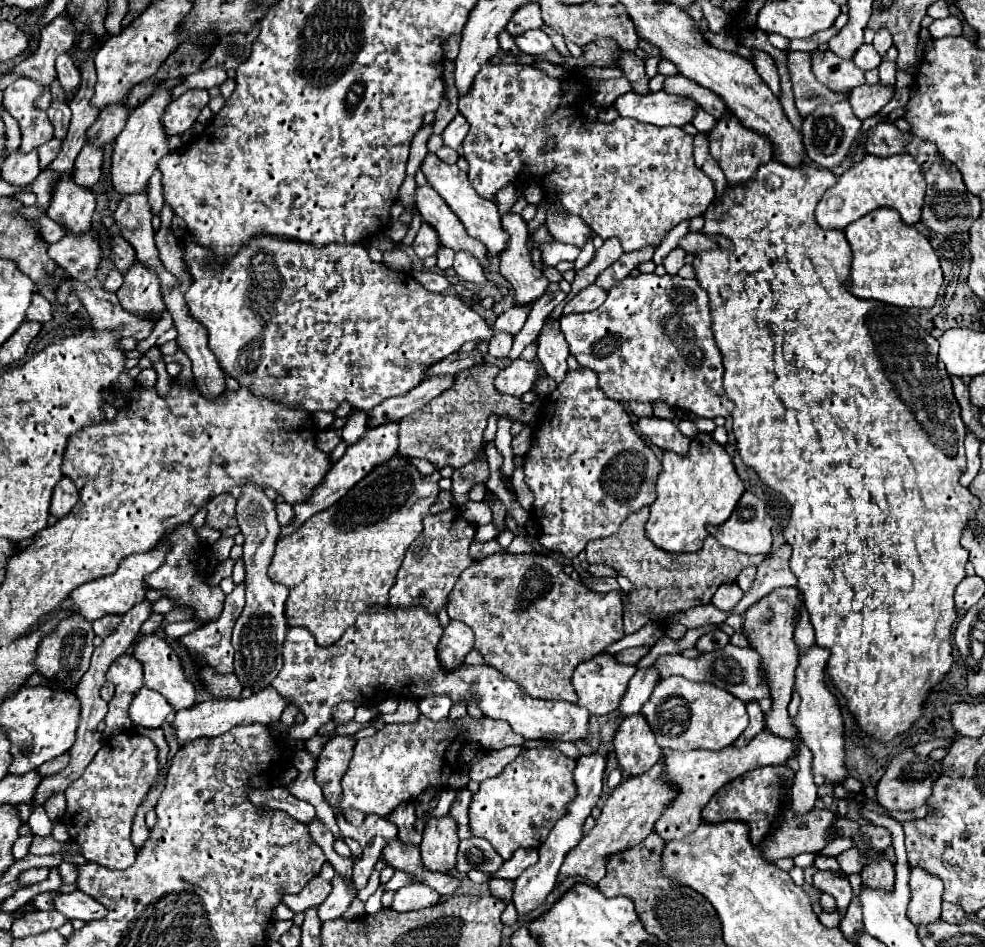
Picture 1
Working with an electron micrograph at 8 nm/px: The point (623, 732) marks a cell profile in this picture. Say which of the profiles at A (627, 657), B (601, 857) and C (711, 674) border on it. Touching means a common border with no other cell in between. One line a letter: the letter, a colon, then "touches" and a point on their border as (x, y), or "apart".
A: apart
B: touches (646, 771)
C: apart

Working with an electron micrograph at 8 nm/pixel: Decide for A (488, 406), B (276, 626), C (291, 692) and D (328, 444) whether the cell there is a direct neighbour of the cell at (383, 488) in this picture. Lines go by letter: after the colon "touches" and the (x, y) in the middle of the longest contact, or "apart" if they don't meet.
A: touches (403, 456)
B: touches (278, 583)
C: touches (342, 633)
D: apart

